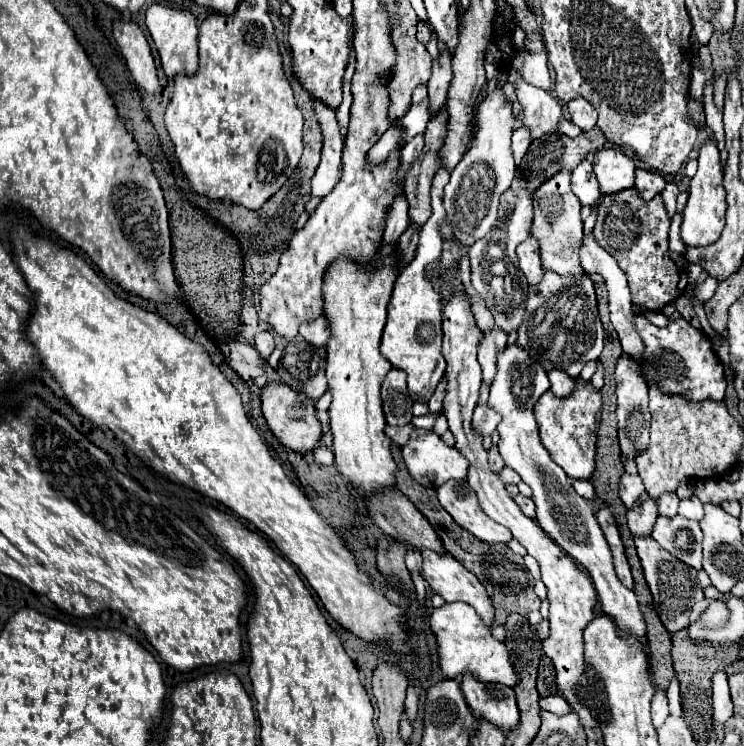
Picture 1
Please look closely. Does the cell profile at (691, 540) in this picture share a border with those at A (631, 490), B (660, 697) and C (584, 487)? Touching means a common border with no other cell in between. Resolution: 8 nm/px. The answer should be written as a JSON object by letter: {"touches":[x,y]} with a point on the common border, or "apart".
{"A":"apart","B":"apart","C":"apart"}

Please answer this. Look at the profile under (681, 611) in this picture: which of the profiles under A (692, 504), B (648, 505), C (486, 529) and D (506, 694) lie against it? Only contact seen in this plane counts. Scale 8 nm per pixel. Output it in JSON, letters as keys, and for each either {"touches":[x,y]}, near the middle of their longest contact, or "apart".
{"A":"apart","B":{"touches":[642,535]},"C":"apart","D":"apart"}

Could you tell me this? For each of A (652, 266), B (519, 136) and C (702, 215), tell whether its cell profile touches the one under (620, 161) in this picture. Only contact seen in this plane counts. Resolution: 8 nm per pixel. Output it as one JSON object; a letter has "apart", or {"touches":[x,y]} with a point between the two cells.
{"A":{"touches":[617,192]},"B":"apart","C":"apart"}

